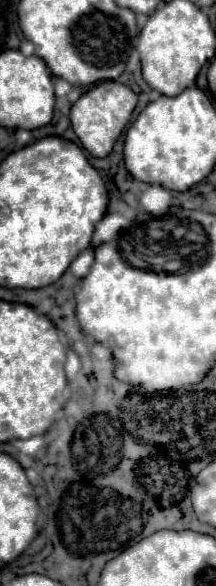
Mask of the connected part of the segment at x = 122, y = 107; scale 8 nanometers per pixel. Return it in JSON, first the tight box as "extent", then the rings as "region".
{"extent":[70,80,138,158],"region":[[[116,80],[100,82],[98,86],[90,88],[86,94],[82,94],[70,108],[70,122],[72,122],[76,136],[80,138],[82,146],[96,158],[108,156],[114,142],[126,128],[126,124],[136,108],[136,102],[138,102],[138,96],[132,92],[132,88],[128,88],[126,84],[120,84]]]}

